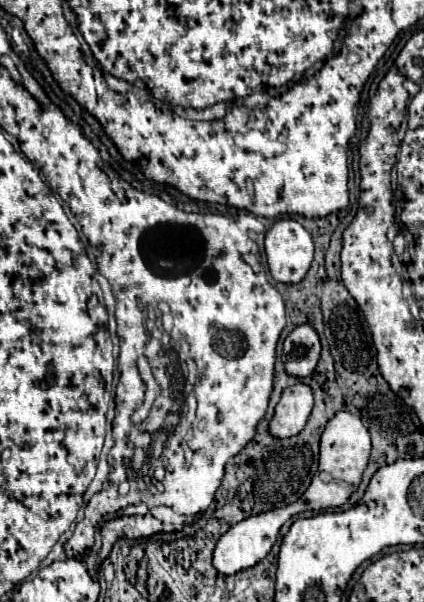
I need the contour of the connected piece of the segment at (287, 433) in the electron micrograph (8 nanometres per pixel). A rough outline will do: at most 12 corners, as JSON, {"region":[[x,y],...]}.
{"region":[[312,389],[282,391],[268,423],[272,437],[298,435],[312,411]]}

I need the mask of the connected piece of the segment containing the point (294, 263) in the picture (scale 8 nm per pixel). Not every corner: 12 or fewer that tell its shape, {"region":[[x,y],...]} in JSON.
{"region":[[278,219],[264,245],[270,275],[300,283],[314,257],[310,233]]}

